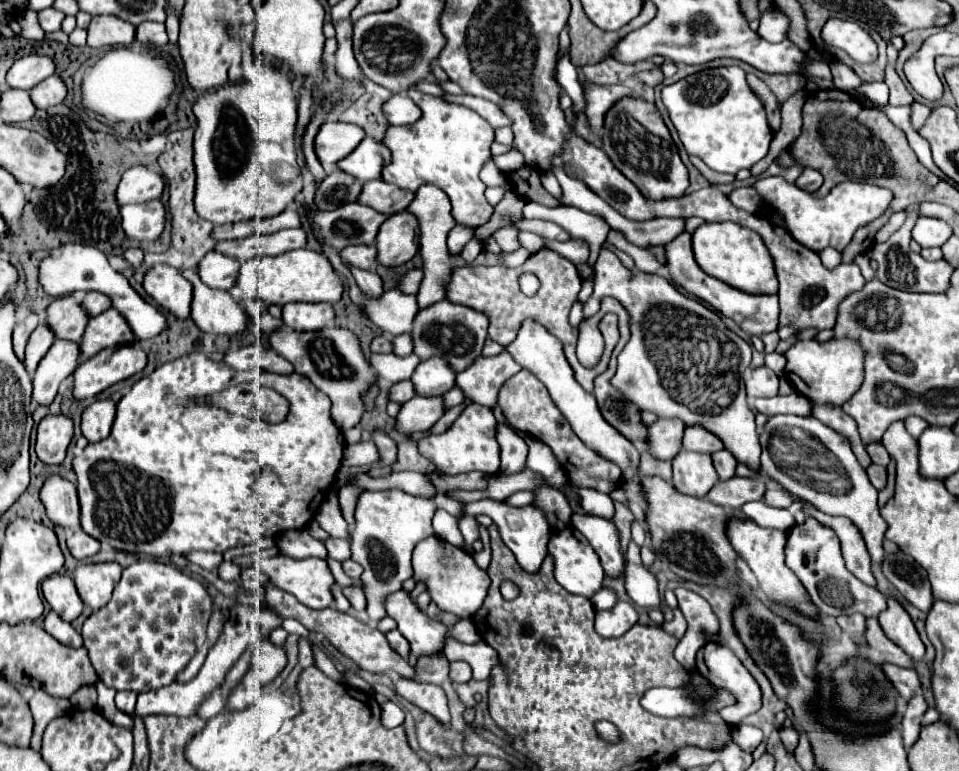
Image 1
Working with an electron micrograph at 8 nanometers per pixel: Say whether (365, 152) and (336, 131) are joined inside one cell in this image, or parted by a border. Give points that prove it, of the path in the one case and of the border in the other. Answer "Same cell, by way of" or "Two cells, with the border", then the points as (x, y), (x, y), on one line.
Two cells, with the border (336, 166), (340, 161), (349, 156), (366, 136)

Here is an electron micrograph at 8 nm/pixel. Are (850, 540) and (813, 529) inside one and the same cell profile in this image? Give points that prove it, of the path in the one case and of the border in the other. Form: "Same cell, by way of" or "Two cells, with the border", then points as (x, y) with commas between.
Two cells, with the border (807, 515), (816, 517), (824, 525), (834, 529), (835, 534), (837, 534), (840, 540), (846, 567), (865, 584), (878, 587)

